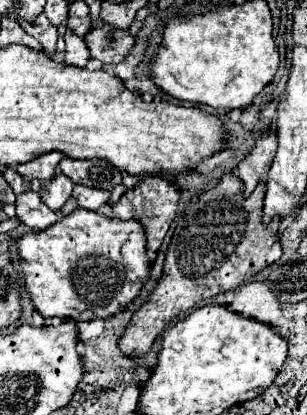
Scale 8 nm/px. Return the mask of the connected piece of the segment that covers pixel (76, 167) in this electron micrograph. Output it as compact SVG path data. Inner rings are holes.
M64 157L60 161L60 171L70 177L78 185L86 187L98 187L98 189L114 189L122 183L122 175L114 165L108 165L106 161L96 159L68 159Z

